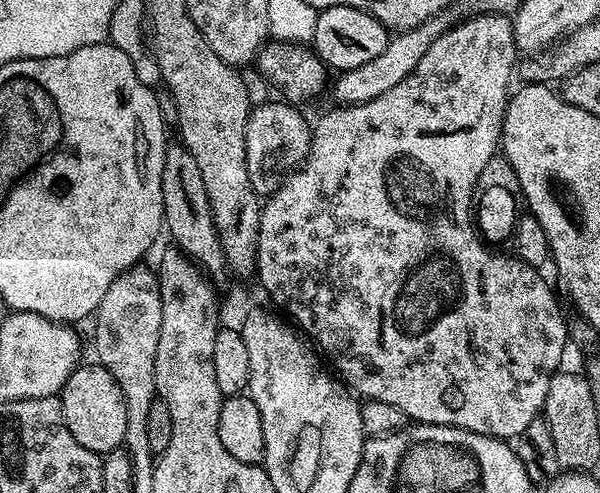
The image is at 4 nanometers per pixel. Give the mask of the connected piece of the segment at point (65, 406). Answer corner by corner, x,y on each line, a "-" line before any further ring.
98,365
76,367
69,381
65,381
58,401
69,433
77,437
77,445
85,445
85,449
96,451
100,457
113,449
123,447
125,397
121,397
121,385
113,381
113,377
105,368

